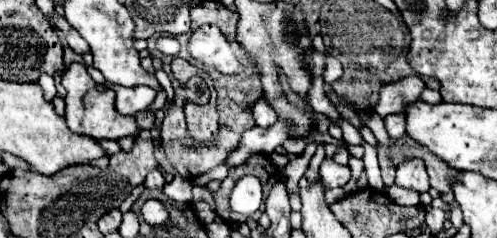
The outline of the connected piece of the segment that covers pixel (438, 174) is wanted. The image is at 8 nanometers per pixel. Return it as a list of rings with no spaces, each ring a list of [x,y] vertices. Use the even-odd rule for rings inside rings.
[[[426,147],[408,149],[408,151],[406,151],[406,157],[420,157],[420,159],[424,159],[426,169],[428,169],[428,175],[430,175],[430,185],[440,191],[440,197],[442,197],[446,203],[454,203],[454,193],[452,193],[450,179],[458,179],[460,171],[448,167],[442,159],[438,159],[436,155],[432,155]]]

